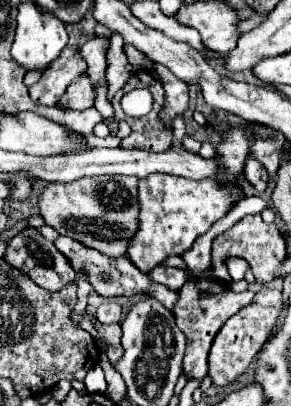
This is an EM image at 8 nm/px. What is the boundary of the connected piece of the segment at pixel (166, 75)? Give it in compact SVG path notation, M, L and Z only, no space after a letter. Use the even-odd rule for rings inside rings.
M154 65L152 71L166 89L166 105L164 105L160 117L164 123L170 125L174 121L174 117L184 113L184 109L188 107L188 85L184 81L180 81L170 69L164 69L164 65Z

